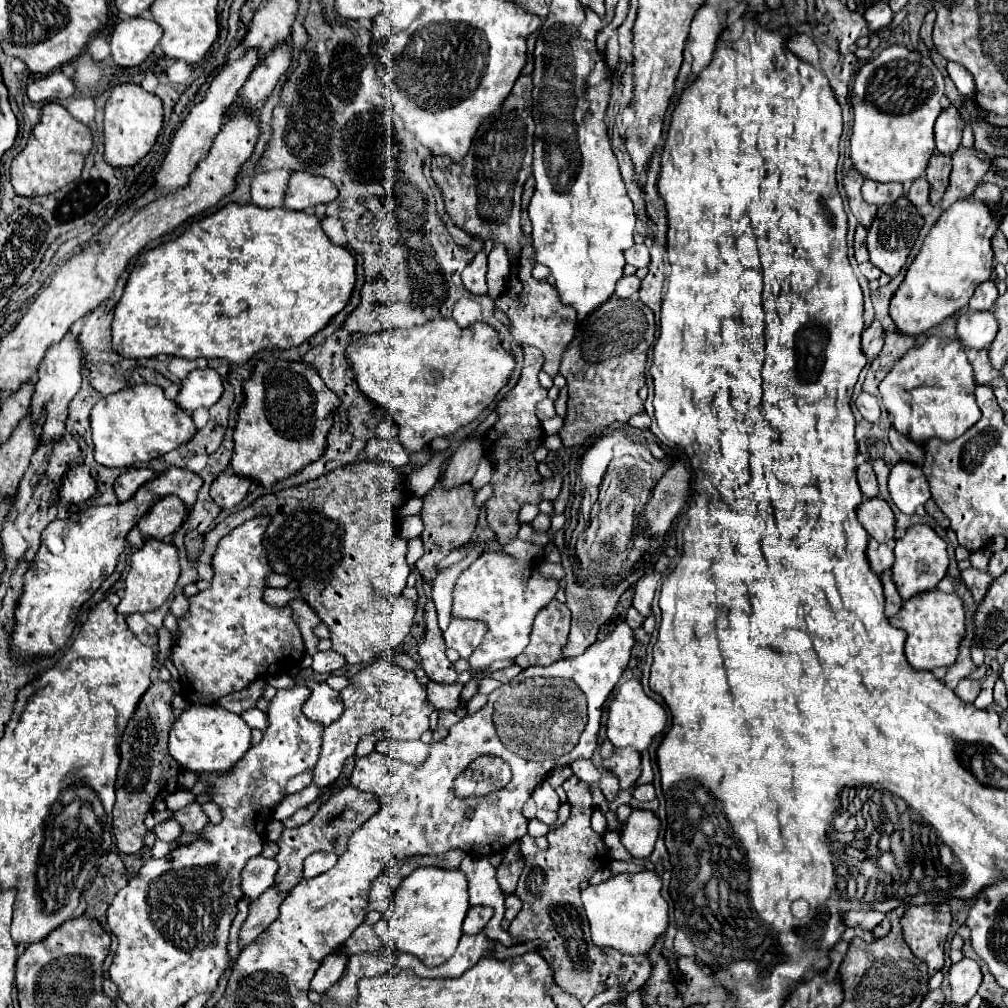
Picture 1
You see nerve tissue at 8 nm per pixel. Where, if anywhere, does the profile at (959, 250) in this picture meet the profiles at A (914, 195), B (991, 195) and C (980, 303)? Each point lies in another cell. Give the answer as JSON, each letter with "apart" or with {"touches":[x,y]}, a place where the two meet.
{"A":"apart","B":{"touches":[985,203]},"C":{"touches":[974,290]}}

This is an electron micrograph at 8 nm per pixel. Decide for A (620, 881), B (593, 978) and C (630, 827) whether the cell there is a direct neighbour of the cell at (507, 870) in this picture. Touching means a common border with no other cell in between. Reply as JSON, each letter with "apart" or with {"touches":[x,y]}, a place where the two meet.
{"A":"apart","B":{"touches":[520,873]},"C":"apart"}

